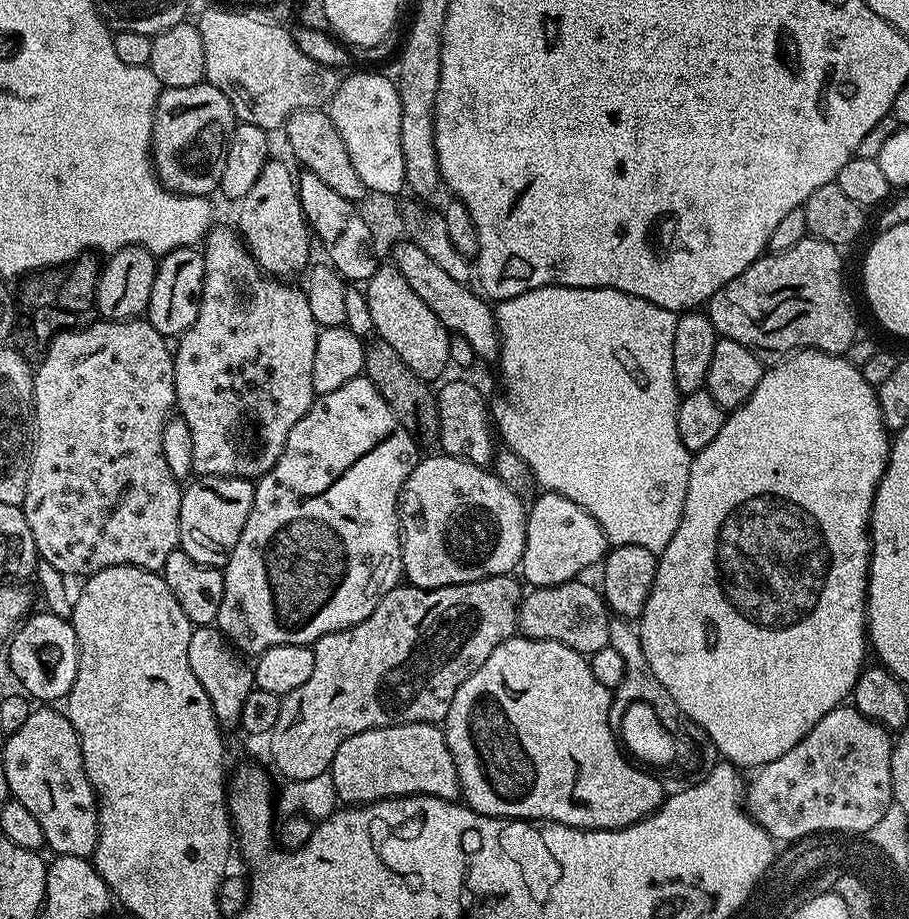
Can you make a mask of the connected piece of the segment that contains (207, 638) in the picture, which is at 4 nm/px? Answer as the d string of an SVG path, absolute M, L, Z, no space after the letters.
M196 626L190 634L190 670L194 670L194 678L202 682L202 690L206 690L206 698L210 698L216 720L222 726L239 725L243 703L254 689L254 672L243 664L241 653L228 643L223 632L215 626Z

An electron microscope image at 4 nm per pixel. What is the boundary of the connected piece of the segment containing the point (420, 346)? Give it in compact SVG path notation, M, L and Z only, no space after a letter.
M395 266L377 267L376 273L366 281L366 295L370 306L370 318L374 318L376 327L375 335L381 340L390 342L394 350L414 374L418 374L424 380L436 382L441 379L444 367L449 367L448 359L448 329L434 318L434 310L410 290L410 282L402 278L402 274Z

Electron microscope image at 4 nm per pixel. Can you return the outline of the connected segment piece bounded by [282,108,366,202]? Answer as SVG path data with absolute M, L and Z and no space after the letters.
M319 108L298 110L284 125L282 135L288 139L288 148L293 158L301 164L301 169L318 174L318 178L322 178L330 190L342 194L342 198L360 202L366 196L362 178L358 178L358 170L354 170L354 162L350 162L350 154L346 154L346 142L342 142L342 134L338 134L327 111Z

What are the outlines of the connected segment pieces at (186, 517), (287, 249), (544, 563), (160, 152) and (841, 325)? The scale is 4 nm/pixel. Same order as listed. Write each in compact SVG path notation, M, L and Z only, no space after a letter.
M201 476L187 487L180 493L179 551L190 554L194 562L223 569L234 546L238 546L246 518L250 518L250 506L254 502L253 481L237 476Z
M276 158L269 159L268 165L262 170L262 174L258 174L258 182L254 182L254 186L250 186L250 194L246 194L238 202L238 208L240 208L240 228L238 227L239 235L242 237L247 249L252 253L252 258L260 269L262 269L267 275L273 278L292 278L295 272L303 273L305 269L309 267L310 259L308 260L308 236L310 240L310 229L308 221L304 219L304 211L300 205L300 189L298 187L297 177L292 176L292 172L283 164L282 161L276 160Z
M541 491L535 497L536 502L531 504L527 509L528 521L526 522L526 546L524 553L520 559L518 568L522 573L523 579L529 580L529 585L538 588L549 588L555 584L561 584L567 580L577 579L587 568L592 568L601 563L604 557L610 551L608 539L604 537L602 526L598 526L598 522L594 522L594 518L590 518L590 514L586 514L586 510L582 510L580 506L574 502L570 502L568 498L562 498L562 494L557 492Z
M201 82L189 88L164 88L156 103L150 153L161 184L180 196L211 197L222 182L226 150L237 123L232 103L213 84Z
M805 238L798 246L790 246L790 250L759 256L739 278L726 282L718 294L708 299L706 314L716 328L717 337L733 340L760 354L791 354L797 350L847 353L849 346L858 339L858 332L856 316L844 293L844 264L840 261L840 252L841 249L830 242Z

